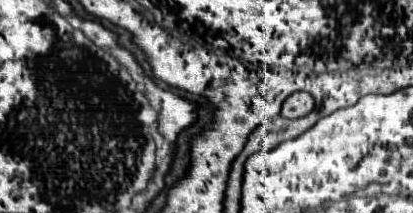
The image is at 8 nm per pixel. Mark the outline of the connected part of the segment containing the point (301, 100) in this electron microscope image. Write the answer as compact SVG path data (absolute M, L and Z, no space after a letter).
M293 93L285 99L283 107L281 107L281 117L287 117L287 119L297 119L297 117L303 117L307 115L311 109L315 107L315 101L309 93Z

